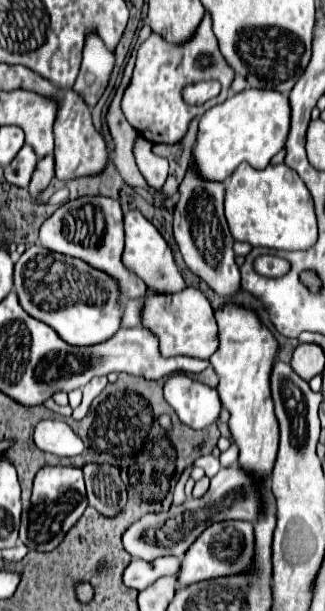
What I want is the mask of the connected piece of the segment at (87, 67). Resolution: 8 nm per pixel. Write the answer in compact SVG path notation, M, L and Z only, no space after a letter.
M96 35L88 37L84 47L82 69L72 91L76 91L86 101L86 105L94 107L106 89L112 67L114 67L114 53L106 49L102 39L98 39Z

